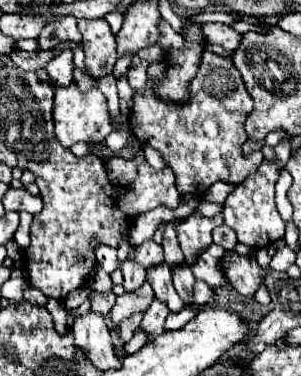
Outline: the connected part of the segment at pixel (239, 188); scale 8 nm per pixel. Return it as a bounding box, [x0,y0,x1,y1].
[223,146,285,248]

